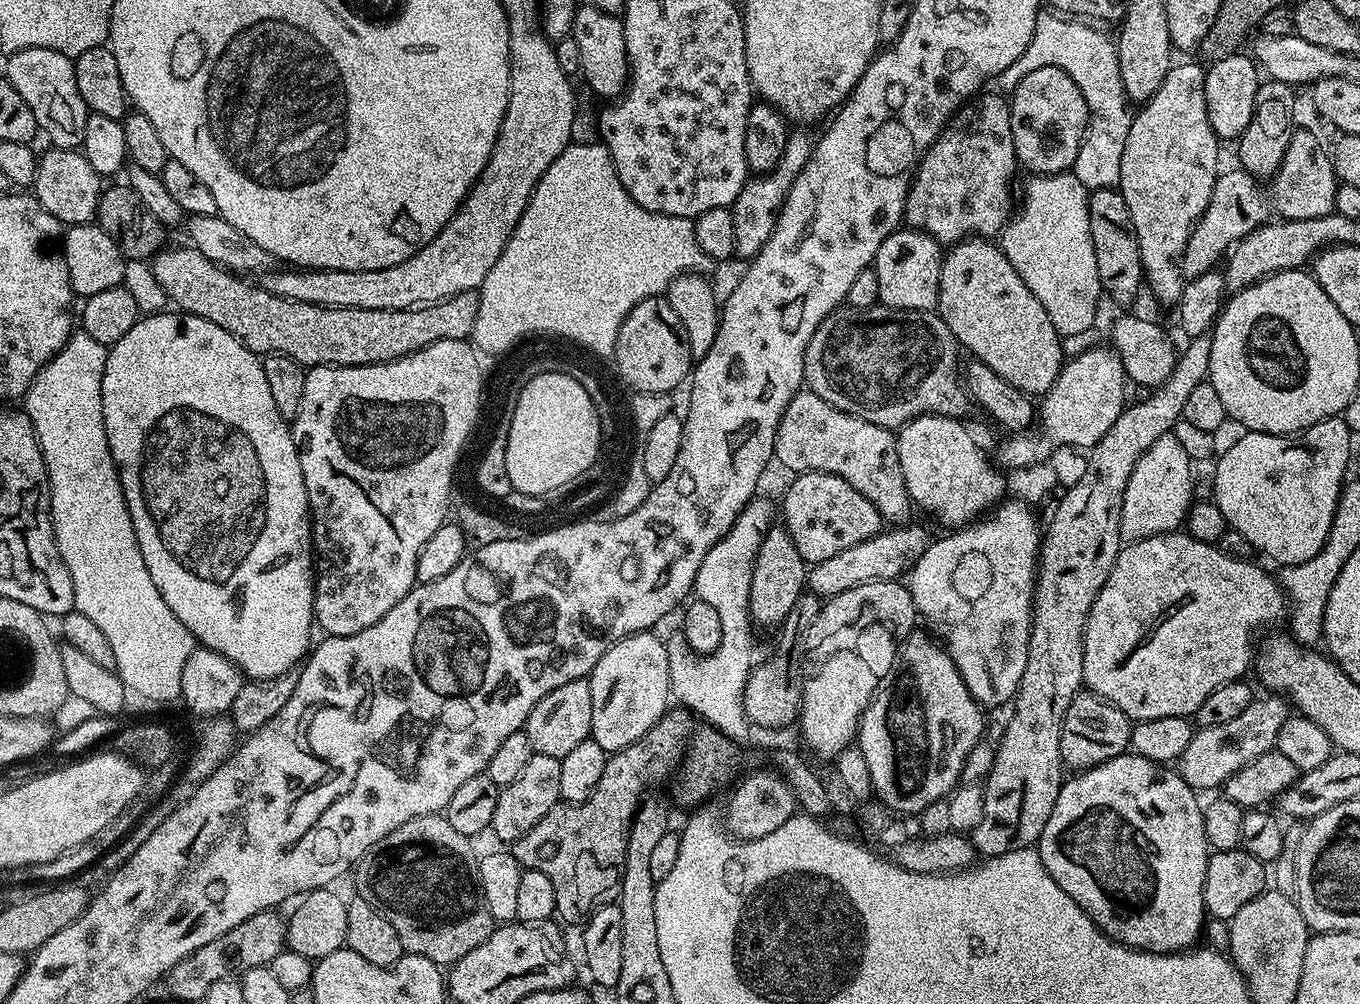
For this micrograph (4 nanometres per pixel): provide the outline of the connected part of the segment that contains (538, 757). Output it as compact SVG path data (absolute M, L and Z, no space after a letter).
M533 754L530 763L522 769L519 778L514 778L505 788L500 789L498 806L494 806L494 818L492 819L491 835L505 840L508 846L521 840L550 810L554 810L561 803L560 791L562 790L562 766L561 757L550 754Z

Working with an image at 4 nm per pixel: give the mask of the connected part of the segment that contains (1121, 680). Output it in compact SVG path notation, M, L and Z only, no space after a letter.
M1177 530L1154 538L1142 538L1125 543L1120 553L1116 555L1116 561L1110 570L1110 578L1106 578L1102 590L1094 598L1094 606L1084 627L1084 684L1093 696L1099 696L1108 704L1118 706L1118 710L1122 710L1122 714L1126 714L1133 722L1175 716L1195 717L1198 706L1202 706L1202 702L1206 702L1206 698L1210 698L1210 694L1214 694L1218 686L1249 675L1247 672L1250 672L1254 664L1252 635L1255 634L1256 627L1278 619L1283 612L1285 615L1286 597L1281 592L1277 577L1273 573L1271 576L1266 569L1259 568L1252 560L1230 558L1221 552L1216 544L1198 542L1189 536L1187 531Z

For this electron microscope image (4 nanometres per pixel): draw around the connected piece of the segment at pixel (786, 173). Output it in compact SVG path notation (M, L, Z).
M793 131L789 135L782 158L776 163L774 170L749 179L731 206L732 213L734 214L735 255L737 257L741 256L744 262L751 261L753 256L759 254L762 246L766 246L770 234L774 234L776 219L780 213L780 208L784 204L786 194L790 190L794 178L798 178L802 166L806 166L806 162L812 156L814 147L813 137L810 138L804 133L807 131L796 131Z

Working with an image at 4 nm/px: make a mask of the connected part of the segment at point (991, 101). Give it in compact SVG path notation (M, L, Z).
M977 95L967 101L963 108L958 109L955 116L949 119L947 126L940 133L936 143L932 145L924 154L924 159L920 161L912 178L912 188L908 191L908 201L904 207L904 220L907 227L914 228L918 232L925 232L927 236L933 236L941 246L951 246L960 243L961 240L969 238L996 238L1003 232L1008 221L1014 215L1014 204L1012 208L1012 179L1018 173L1018 161L1014 150L1014 134L1010 130L1010 114L1012 113L1009 101L1003 95L984 96Z

